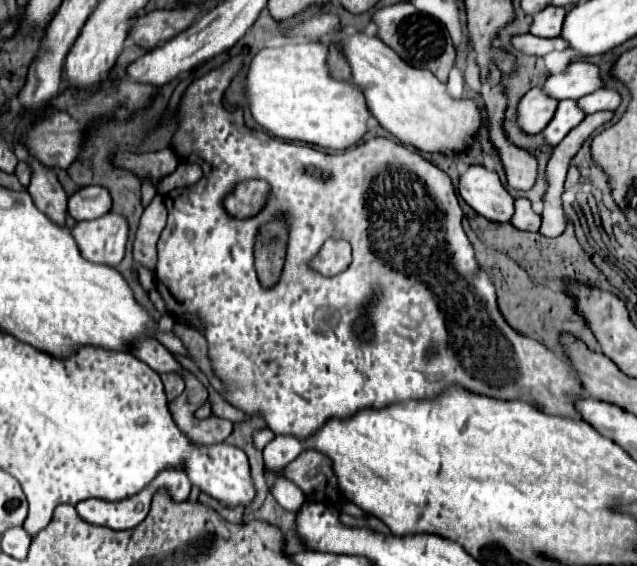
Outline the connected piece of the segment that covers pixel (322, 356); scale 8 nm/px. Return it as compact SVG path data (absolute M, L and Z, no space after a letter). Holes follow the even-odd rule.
M239 59L229 61L227 65L211 71L209 75L205 75L197 81L193 81L181 99L177 129L171 137L171 149L175 151L175 155L181 161L199 163L203 169L205 181L219 181L219 187L227 187L227 189L193 189L193 185L189 185L189 187L175 189L175 191L165 195L169 219L167 219L167 225L165 225L165 229L159 237L159 243L157 243L159 257L157 257L157 267L155 267L155 279L157 279L155 287L161 295L161 299L165 301L167 313L173 317L195 315L201 321L203 333L205 333L207 343L209 343L209 357L213 361L215 373L229 385L229 393L225 399L231 405L235 405L237 409L243 409L247 413L261 413L265 417L267 427L273 433L289 433L295 437L309 437L329 417L349 417L363 407L383 407L383 405L391 405L391 403L405 401L405 399L433 397L435 393L439 393L441 389L445 389L447 385L453 385L453 383L459 383L461 387L475 391L475 393L481 393L481 395L493 395L497 399L525 399L531 405L535 405L537 409L545 409L545 413L549 413L549 415L555 413L555 415L581 419L573 407L573 399L583 395L583 389L581 389L571 365L563 357L557 357L553 351L545 349L545 345L541 345L539 341L533 341L531 337L517 333L505 321L505 317L501 317L501 309L497 305L495 285L493 285L493 281L489 281L489 273L485 273L485 269L481 269L481 265L477 265L477 257L473 257L473 247L471 247L471 243L461 227L463 211L459 207L451 179L439 167L435 167L433 163L423 159L415 149L411 149L399 141L387 139L387 137L373 137L365 143L347 147L347 149L337 151L337 153L323 153L323 151L309 147L309 145L287 143L287 141L269 137L263 131L247 129L241 115L233 115L227 109L223 109L223 105L221 105L221 95L227 89L231 77L239 71L239 67L241 67ZM245 179L267 181L271 187L271 191L269 191L271 197L257 215L253 215L249 219L235 219L235 217L227 215L223 201L231 193L231 189ZM281 211L293 213L293 233L288 233L287 257L285 257L281 277L273 287L265 289L255 270L254 245L259 225L269 221L273 215L281 213ZM185 229L195 231L193 241L185 241ZM327 239L345 239L353 247L353 263L349 265L347 271L343 271L335 277L323 277L323 275L305 267L307 261L319 251L319 247ZM359 319L365 325L365 329L371 331L371 339L363 339L355 333L355 325L359 323Z

